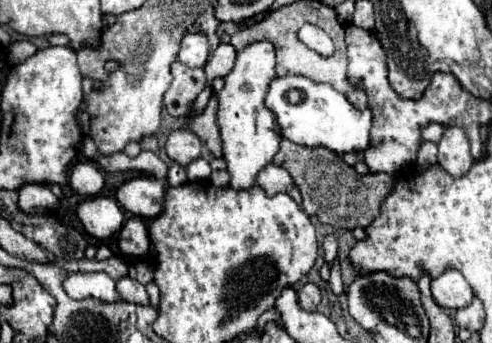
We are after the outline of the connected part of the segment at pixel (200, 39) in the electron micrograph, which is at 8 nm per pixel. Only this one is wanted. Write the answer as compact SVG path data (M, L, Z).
M187 33L181 41L179 61L189 67L203 67L207 63L209 43L203 33Z

